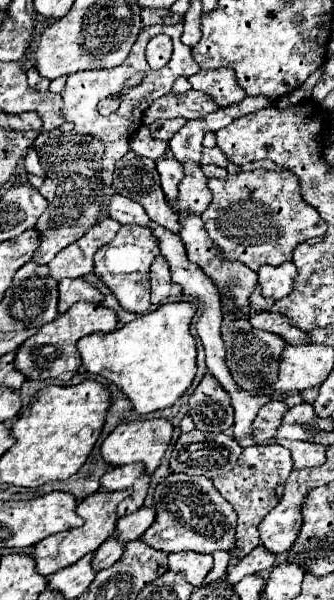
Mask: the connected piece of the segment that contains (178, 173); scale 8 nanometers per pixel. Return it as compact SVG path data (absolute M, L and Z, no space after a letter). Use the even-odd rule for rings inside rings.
M159 158L157 160L157 172L161 176L161 188L165 192L165 200L171 204L173 210L175 208L175 202L177 202L177 186L181 182L181 176L183 176L183 166L175 160L175 158Z

